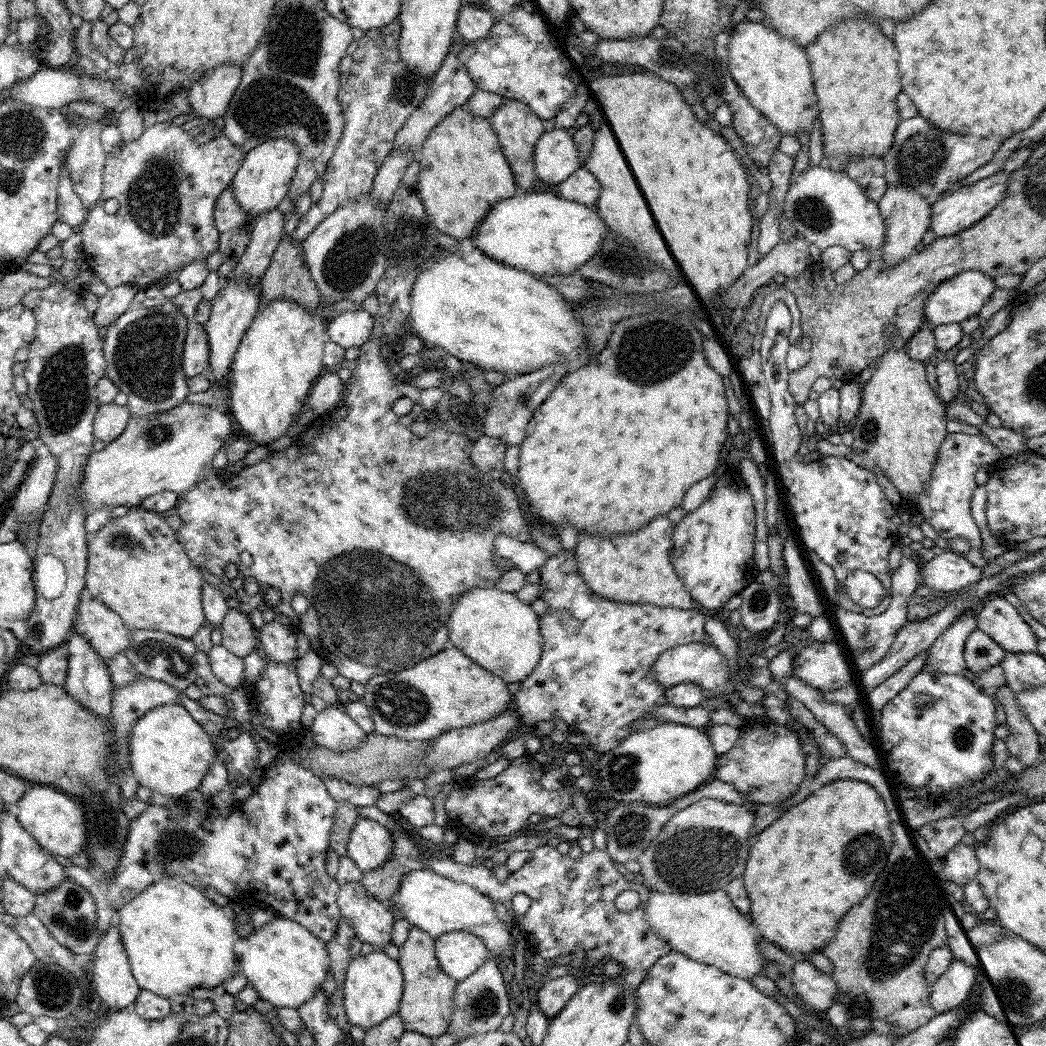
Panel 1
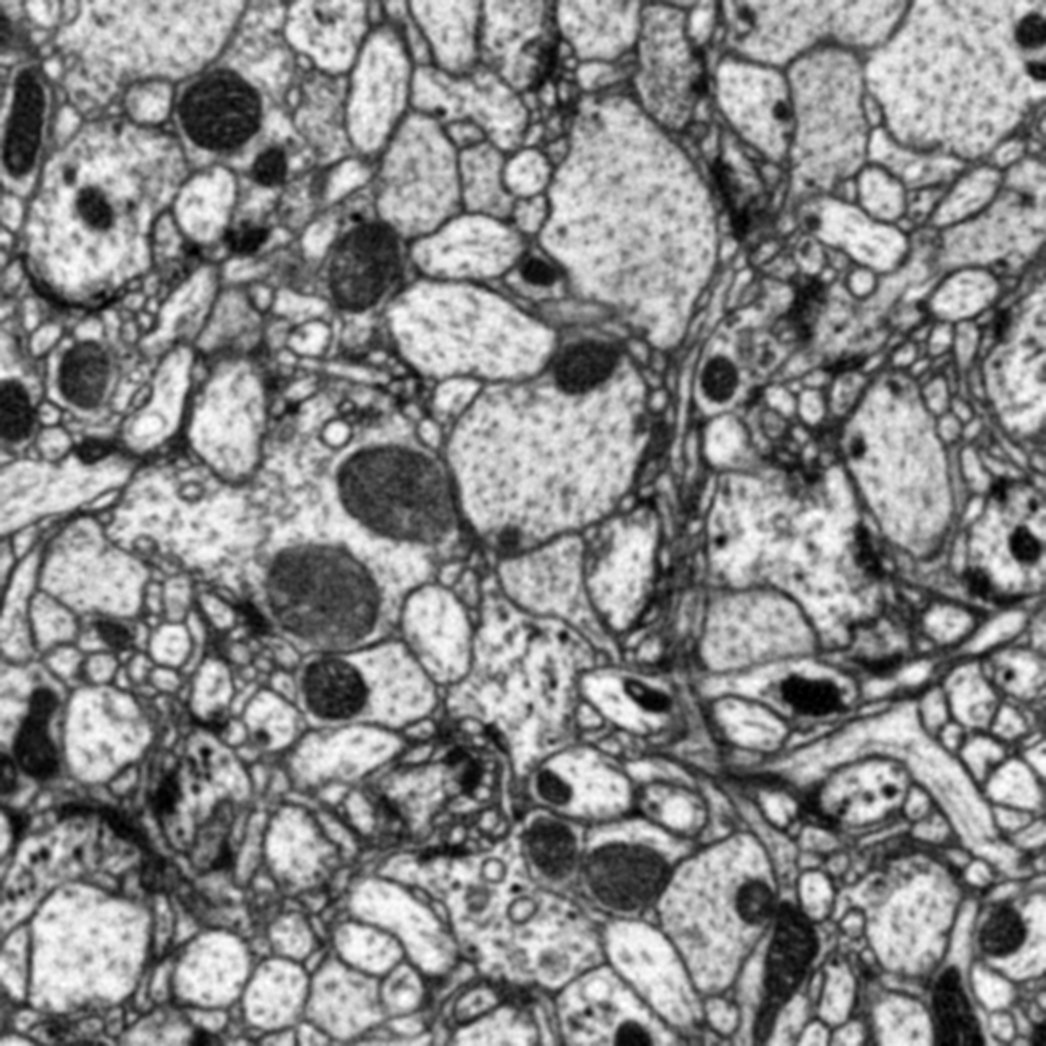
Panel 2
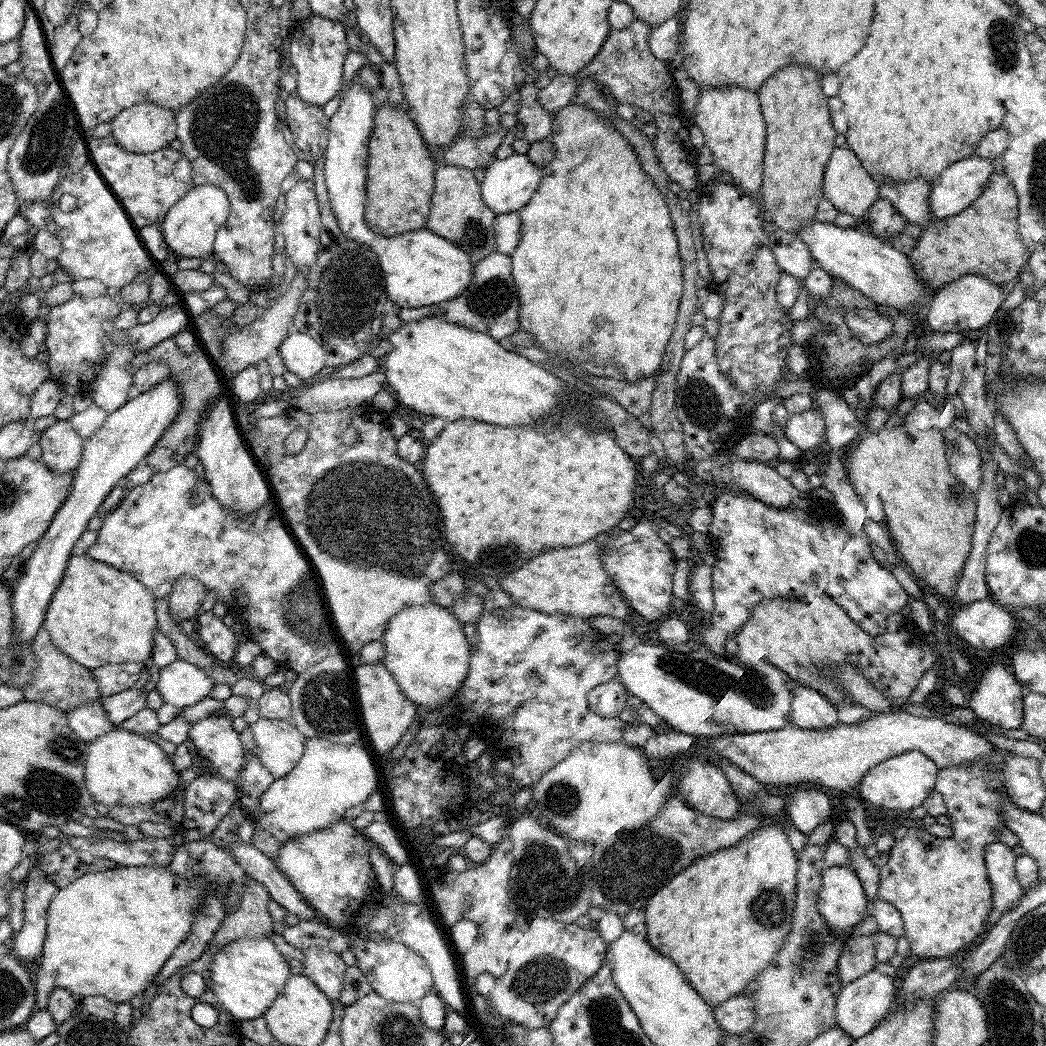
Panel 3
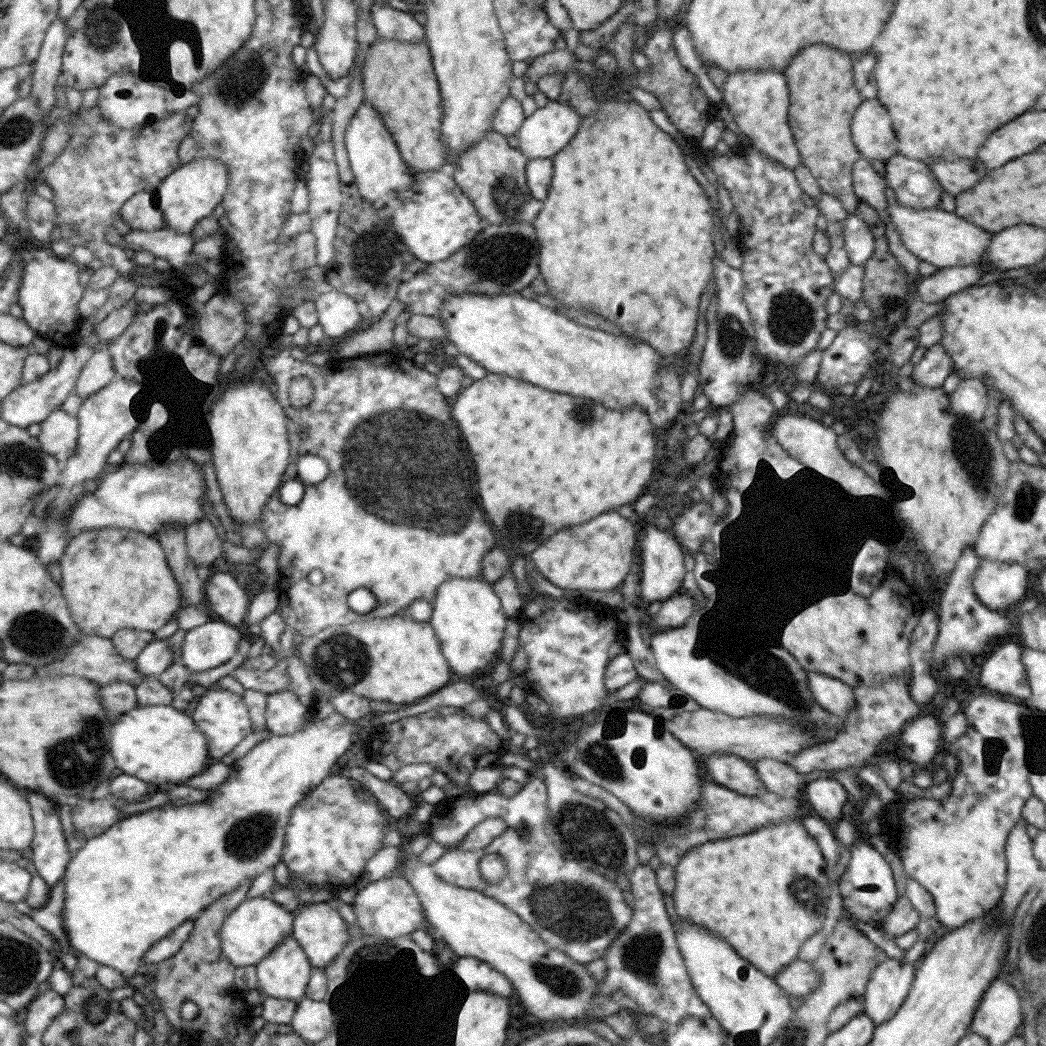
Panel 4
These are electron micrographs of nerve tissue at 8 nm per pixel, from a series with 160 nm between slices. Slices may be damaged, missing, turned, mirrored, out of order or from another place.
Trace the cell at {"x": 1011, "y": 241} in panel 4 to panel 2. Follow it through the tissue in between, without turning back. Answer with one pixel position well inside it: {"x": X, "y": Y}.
{"x": 961, "y": 297}

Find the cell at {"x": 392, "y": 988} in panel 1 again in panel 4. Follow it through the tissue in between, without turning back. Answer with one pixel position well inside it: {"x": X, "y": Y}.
{"x": 285, "y": 974}

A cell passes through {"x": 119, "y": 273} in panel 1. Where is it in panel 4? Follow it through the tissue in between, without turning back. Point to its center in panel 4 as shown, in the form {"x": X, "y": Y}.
{"x": 102, "y": 166}

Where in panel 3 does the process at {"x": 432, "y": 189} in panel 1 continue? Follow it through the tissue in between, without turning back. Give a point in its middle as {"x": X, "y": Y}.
{"x": 400, "y": 171}

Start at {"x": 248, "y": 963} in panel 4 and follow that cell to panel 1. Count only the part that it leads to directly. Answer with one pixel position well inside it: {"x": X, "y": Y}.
{"x": 285, "y": 964}

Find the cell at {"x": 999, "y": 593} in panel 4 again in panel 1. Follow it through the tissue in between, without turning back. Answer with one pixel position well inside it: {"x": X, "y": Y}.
{"x": 950, "y": 573}

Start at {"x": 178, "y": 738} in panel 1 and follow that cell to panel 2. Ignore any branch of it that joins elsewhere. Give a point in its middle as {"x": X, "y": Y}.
{"x": 102, "y": 727}

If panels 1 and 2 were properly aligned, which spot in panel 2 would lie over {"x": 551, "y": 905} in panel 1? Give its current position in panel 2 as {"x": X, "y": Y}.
{"x": 468, "y": 907}

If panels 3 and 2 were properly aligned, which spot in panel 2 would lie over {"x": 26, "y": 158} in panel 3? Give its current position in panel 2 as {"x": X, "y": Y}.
{"x": 1, "y": 163}

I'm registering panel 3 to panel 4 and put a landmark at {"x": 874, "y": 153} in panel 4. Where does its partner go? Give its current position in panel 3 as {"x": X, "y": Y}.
{"x": 845, "y": 194}

